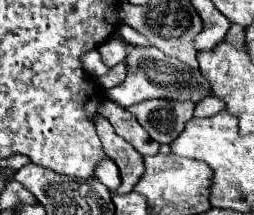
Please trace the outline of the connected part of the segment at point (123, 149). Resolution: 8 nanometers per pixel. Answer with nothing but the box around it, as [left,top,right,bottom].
[94,114,143,194]

